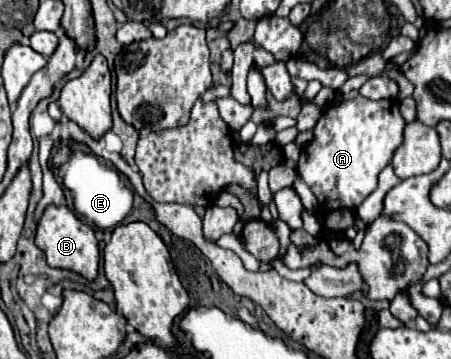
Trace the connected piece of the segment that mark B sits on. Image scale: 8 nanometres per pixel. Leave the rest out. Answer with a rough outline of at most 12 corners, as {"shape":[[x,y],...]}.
{"shape":[[48,205],[36,245],[50,267],[92,281],[100,251],[94,229],[66,205]]}

